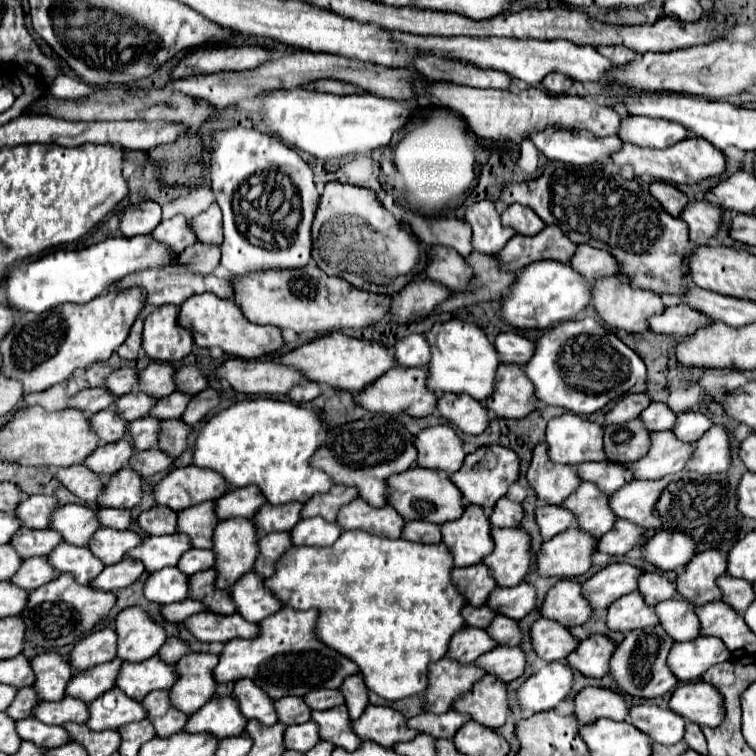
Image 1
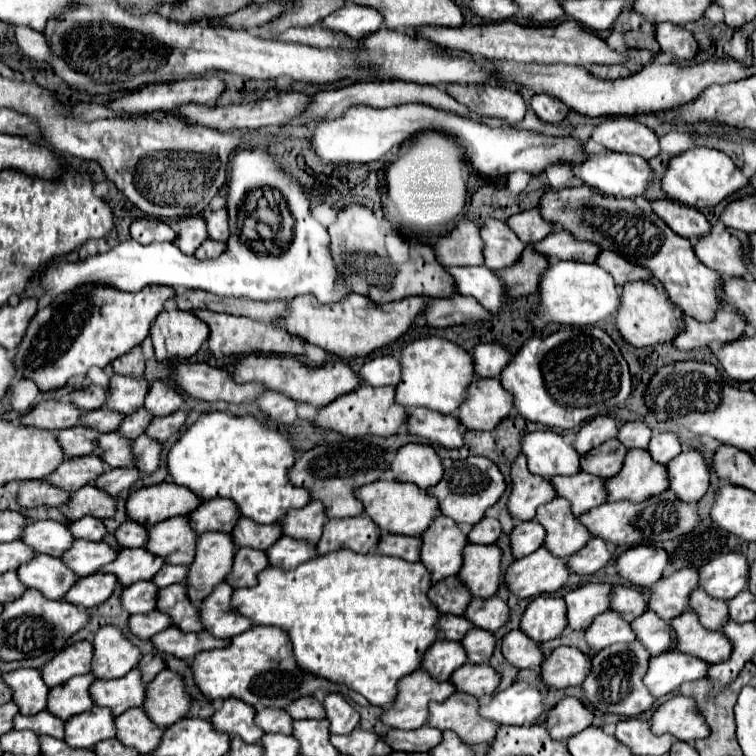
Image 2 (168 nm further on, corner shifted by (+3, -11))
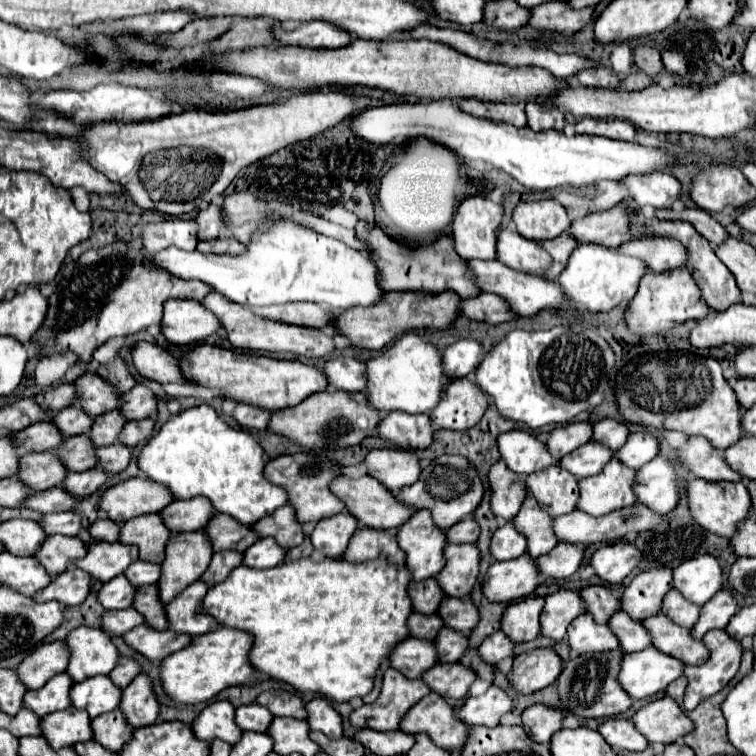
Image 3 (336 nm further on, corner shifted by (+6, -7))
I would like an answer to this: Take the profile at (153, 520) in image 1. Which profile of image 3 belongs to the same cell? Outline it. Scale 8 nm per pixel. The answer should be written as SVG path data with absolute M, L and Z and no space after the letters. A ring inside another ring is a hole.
M97 519L89 527L89 531L95 541L109 541L109 543L119 541L119 535L121 535L121 527L111 519Z

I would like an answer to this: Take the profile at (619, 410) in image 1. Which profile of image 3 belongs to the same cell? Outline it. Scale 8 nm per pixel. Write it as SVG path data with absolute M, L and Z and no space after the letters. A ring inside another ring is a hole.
M589 421L587 423L569 423L565 427L557 427L551 433L547 447L553 457L561 459L569 451L575 451L577 447L589 443L591 439L593 439L593 425Z

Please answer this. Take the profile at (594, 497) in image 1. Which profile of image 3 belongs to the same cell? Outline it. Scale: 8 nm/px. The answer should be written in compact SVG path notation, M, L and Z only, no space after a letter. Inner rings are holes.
M527 497L525 503L521 505L521 511L513 519L517 531L529 537L529 555L541 557L553 551L557 547L559 539L553 531L553 517L541 509L539 501L535 497Z

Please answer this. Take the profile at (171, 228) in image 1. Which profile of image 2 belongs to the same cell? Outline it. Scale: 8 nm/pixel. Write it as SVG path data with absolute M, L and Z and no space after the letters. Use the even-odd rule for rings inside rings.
M188 215L188 217L182 217L178 225L180 225L180 231L178 231L178 239L174 241L174 245L186 255L194 255L194 251L208 239L204 217Z

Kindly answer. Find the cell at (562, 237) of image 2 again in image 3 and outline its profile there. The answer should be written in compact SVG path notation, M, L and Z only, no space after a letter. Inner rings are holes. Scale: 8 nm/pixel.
M619 203L613 209L575 219L567 233L577 243L593 243L593 245L617 249L621 243L631 239L625 211L631 211L629 203Z

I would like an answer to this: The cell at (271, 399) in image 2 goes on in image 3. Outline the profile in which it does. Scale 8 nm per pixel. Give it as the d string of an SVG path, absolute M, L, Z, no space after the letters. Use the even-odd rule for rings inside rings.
M239 403L233 417L237 419L237 423L241 427L247 427L247 429L261 429L265 431L269 427L269 419L271 419L271 413L269 409L263 409L263 407L255 407L255 405L249 405L249 403Z

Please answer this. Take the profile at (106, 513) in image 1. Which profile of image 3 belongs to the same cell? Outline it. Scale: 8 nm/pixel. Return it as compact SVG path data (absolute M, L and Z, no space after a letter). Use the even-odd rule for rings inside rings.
M53 513L53 515L43 515L41 527L45 527L45 533L55 535L79 535L81 531L81 517L77 513Z

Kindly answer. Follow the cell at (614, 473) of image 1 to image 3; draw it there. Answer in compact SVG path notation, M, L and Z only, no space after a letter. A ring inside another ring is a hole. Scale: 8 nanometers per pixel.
M559 465L527 475L527 489L533 493L533 497L537 497L541 507L545 507L545 511L549 511L549 515L553 517L577 509L579 481L575 475L571 475Z

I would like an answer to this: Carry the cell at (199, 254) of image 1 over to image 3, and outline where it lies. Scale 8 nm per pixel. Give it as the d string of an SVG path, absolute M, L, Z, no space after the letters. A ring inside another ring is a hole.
M225 237L225 239L199 241L197 243L197 251L201 251L201 253L229 253L229 255L239 255L241 251L245 251L245 245L239 243L233 237Z

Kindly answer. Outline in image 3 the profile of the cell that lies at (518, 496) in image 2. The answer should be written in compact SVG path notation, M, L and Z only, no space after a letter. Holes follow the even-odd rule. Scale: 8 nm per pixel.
M499 459L489 471L491 483L491 509L497 517L513 521L523 501L531 495L525 485L525 477L513 473L503 459Z

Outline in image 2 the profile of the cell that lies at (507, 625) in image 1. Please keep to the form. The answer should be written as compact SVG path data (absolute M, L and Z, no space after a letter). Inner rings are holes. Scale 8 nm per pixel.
M470 629L464 635L464 639L460 641L460 645L464 647L464 651L468 655L468 663L482 665L482 663L488 663L490 655L494 651L496 639L492 633L484 631L484 629Z

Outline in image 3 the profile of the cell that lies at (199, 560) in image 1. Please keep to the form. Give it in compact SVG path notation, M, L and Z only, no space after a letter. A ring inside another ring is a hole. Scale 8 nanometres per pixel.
M137 561L137 563L133 563L133 567L129 567L129 571L125 571L125 575L135 587L151 585L161 579L161 565Z

